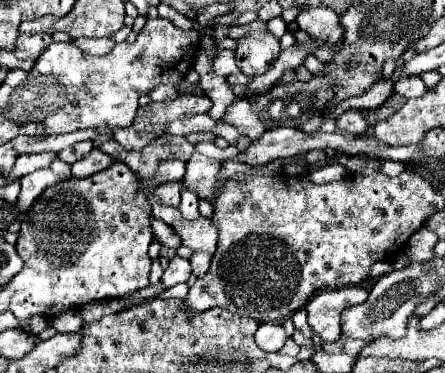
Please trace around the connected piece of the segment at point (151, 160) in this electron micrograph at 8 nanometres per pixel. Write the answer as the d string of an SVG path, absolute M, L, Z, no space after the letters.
M162 135L140 151L124 151L116 141L104 143L100 145L100 149L110 153L118 161L124 161L138 177L152 177L152 173L156 173L158 169L158 163L166 159L180 159L186 163L194 153L194 145L190 145L186 137L174 135Z

